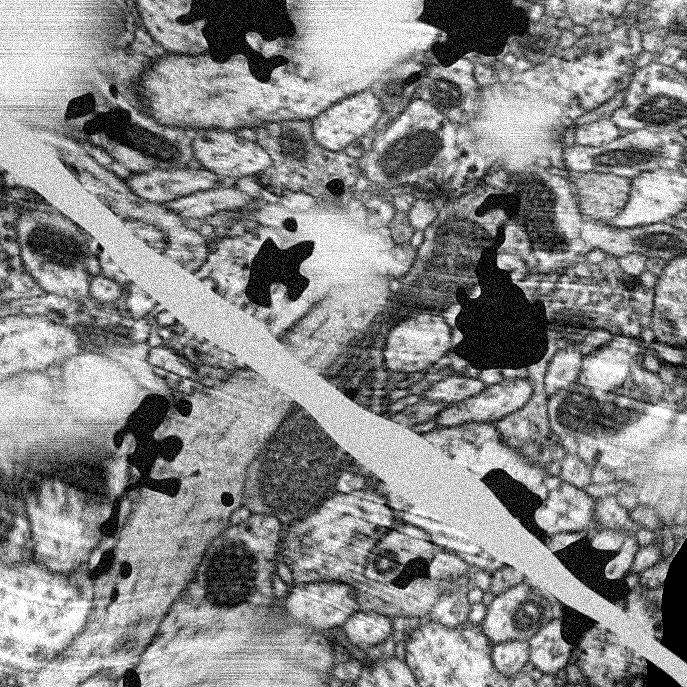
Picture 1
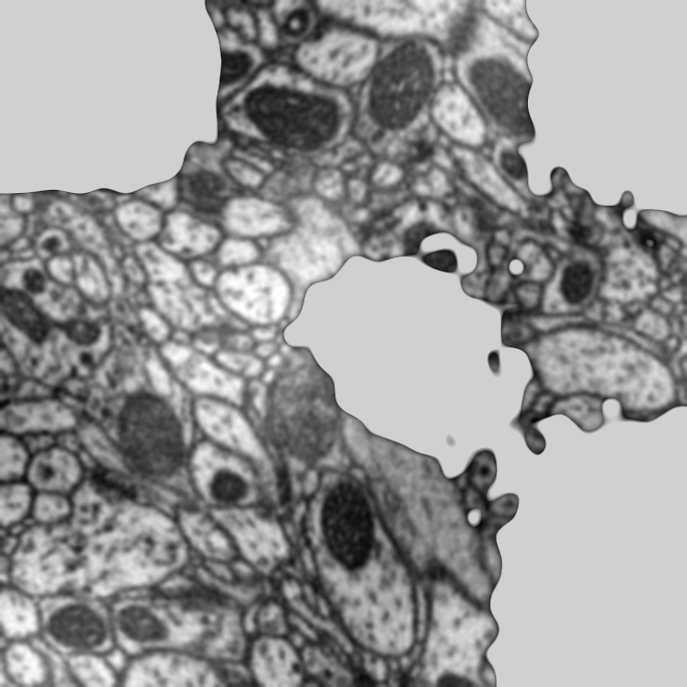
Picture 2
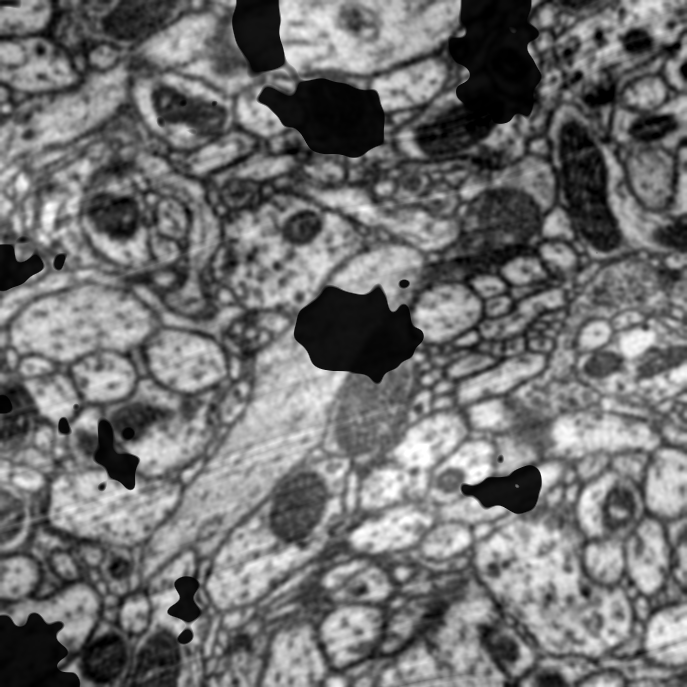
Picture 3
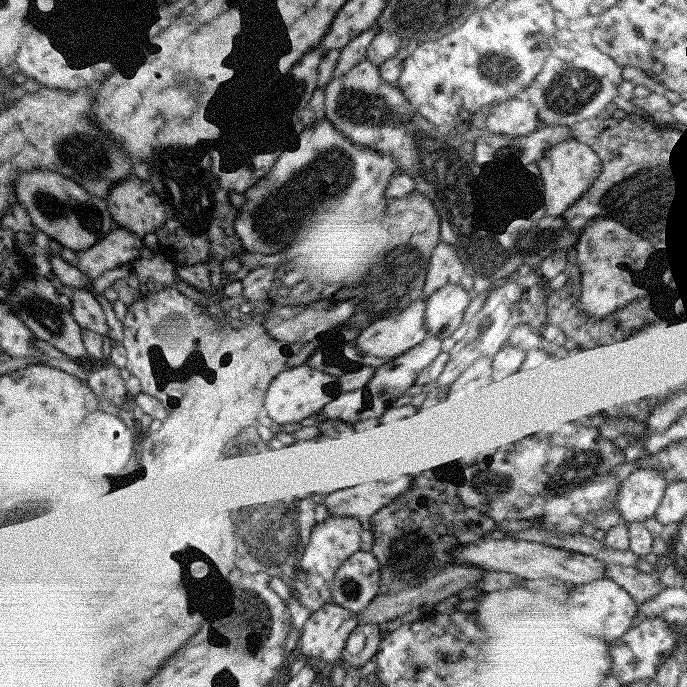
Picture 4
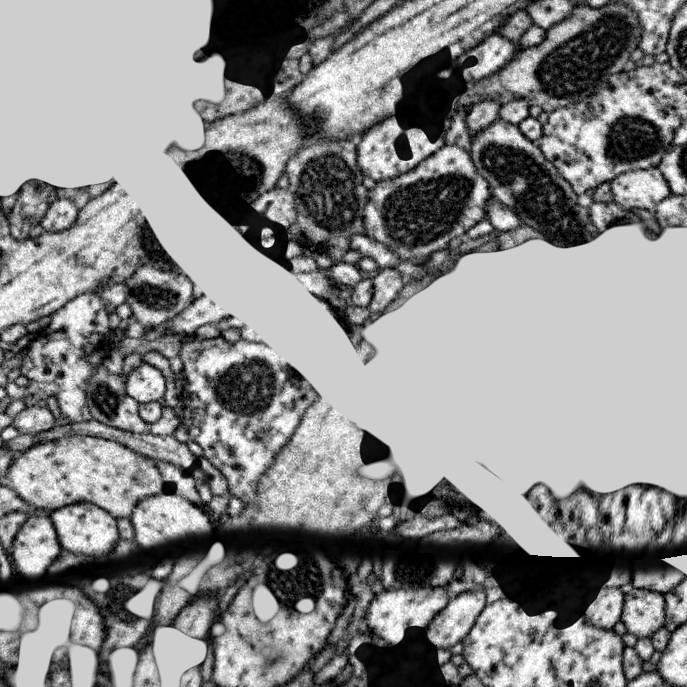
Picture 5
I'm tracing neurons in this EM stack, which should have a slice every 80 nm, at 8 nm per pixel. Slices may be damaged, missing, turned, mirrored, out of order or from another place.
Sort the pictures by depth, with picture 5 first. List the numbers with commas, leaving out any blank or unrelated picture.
5, 2, 4, 3, 1

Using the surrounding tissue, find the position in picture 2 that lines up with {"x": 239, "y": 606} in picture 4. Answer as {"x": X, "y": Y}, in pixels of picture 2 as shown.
{"x": 354, "y": 508}

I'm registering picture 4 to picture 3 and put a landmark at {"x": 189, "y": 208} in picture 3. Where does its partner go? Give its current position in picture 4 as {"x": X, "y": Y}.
{"x": 97, "y": 302}

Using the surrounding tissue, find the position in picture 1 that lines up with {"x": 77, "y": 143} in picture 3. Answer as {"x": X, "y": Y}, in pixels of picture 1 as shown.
{"x": 5, "y": 186}

